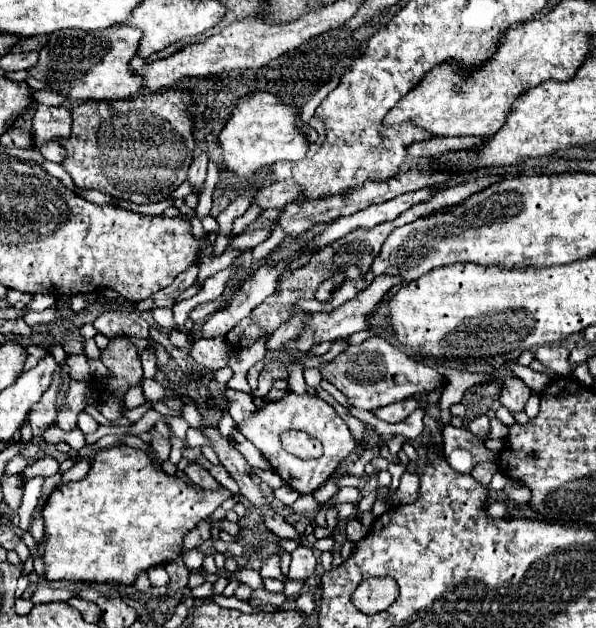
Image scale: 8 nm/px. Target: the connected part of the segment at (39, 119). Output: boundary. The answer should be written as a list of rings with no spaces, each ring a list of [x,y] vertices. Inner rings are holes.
[[[38,105],[32,127],[32,149],[38,151],[42,145],[52,141],[70,139],[70,109],[68,107],[46,107]]]

